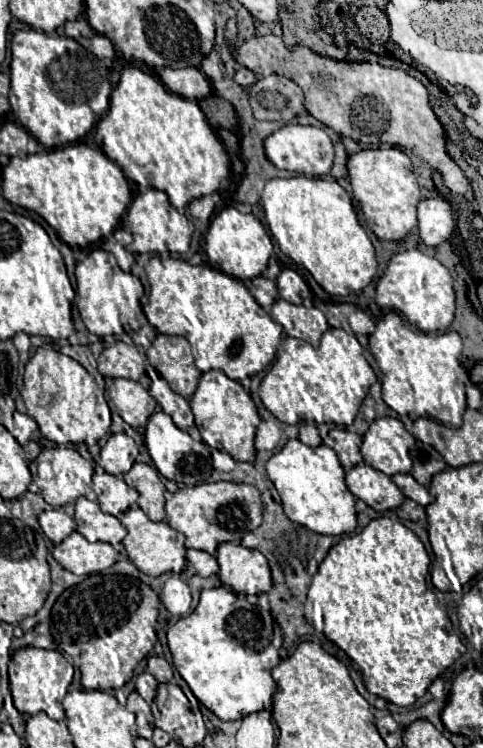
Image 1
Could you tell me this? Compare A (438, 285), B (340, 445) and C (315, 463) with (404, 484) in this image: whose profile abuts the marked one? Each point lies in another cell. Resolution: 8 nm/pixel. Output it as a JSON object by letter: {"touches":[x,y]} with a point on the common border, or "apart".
{"A":"apart","B":"apart","C":"apart"}

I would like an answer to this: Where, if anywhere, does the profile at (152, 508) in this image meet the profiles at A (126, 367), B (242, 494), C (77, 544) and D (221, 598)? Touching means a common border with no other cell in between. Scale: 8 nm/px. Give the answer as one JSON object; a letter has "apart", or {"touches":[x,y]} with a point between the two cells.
{"A":"apart","B":{"touches":[164,507]},"C":"apart","D":"apart"}

